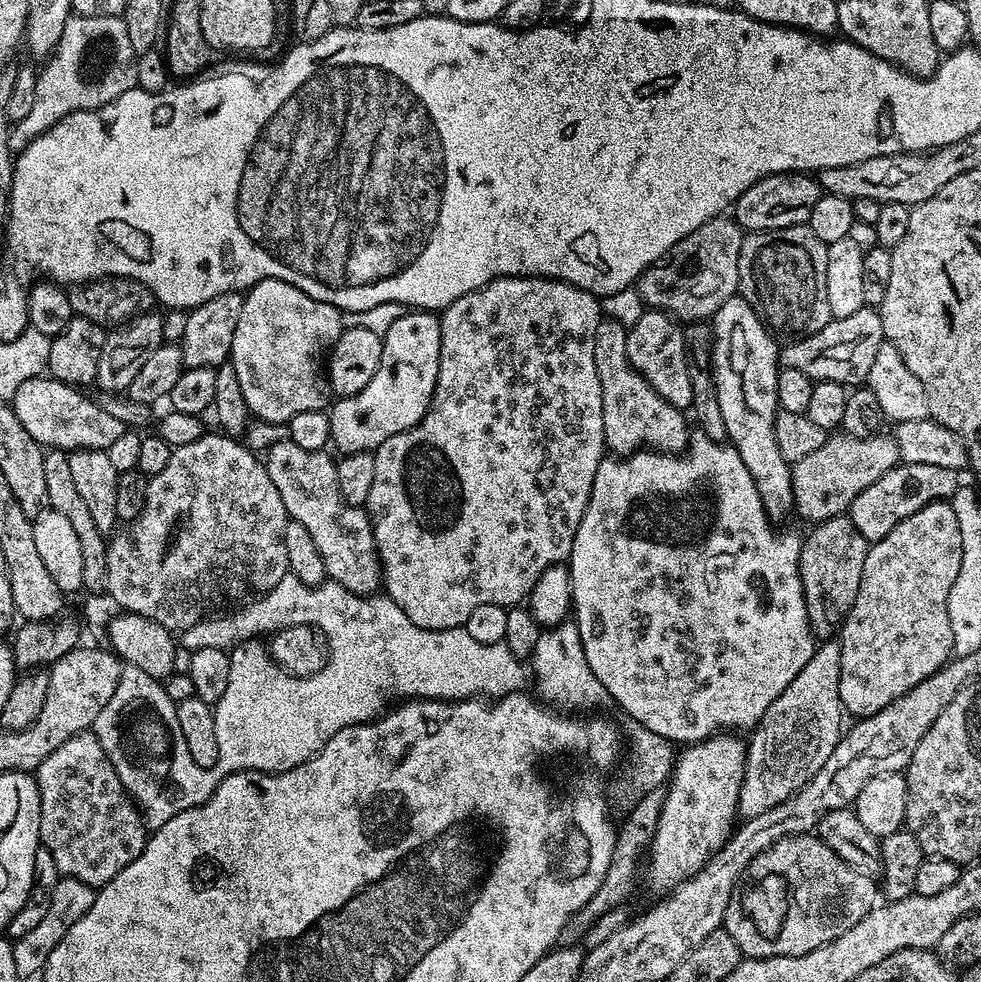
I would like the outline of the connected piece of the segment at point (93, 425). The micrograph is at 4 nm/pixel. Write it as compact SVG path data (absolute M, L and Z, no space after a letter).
M36 377L27 379L19 386L10 406L22 426L43 448L65 452L83 449L107 451L115 439L128 431L128 427L120 419L106 413L103 405L94 404L81 392L75 385L64 384L52 377Z

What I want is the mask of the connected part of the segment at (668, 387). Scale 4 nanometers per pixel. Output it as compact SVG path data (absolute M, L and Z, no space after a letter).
M645 310L642 318L638 318L638 322L628 333L626 354L628 361L638 366L638 371L648 379L650 386L663 400L668 400L681 410L691 409L692 391L688 373L688 345L684 343L681 325L673 317L666 312Z

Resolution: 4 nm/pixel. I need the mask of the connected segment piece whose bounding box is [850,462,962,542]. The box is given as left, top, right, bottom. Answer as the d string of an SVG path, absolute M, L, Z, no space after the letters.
M903 462L896 467L886 470L878 482L873 482L854 498L850 509L850 515L856 532L862 534L869 542L875 542L886 538L898 522L910 518L910 514L918 514L922 506L932 504L936 500L951 501L956 489L961 487L961 477L954 470L946 470L944 466L922 466L921 464L905 464Z

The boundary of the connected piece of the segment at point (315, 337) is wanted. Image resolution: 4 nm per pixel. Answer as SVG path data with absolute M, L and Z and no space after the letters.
M266 279L247 289L234 330L230 361L237 371L249 413L265 424L284 426L296 414L306 414L306 410L325 411L330 404L326 361L344 329L341 309L310 298L310 294L287 284L285 280Z

